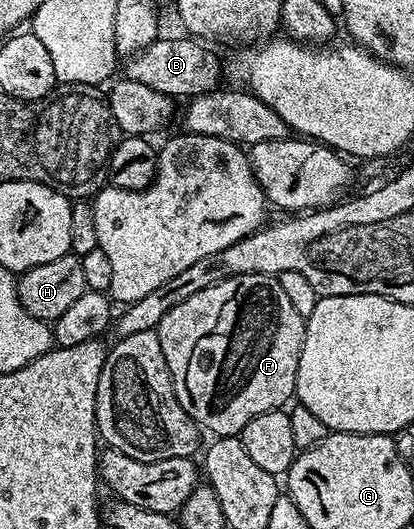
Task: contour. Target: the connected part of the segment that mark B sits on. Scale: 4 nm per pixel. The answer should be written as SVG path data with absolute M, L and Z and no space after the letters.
M159 36L157 41L144 47L144 51L135 53L125 62L125 76L136 83L144 83L144 87L152 87L175 99L189 99L214 92L219 88L221 81L218 80L222 77L222 65L218 62L217 55L212 50L205 49L201 40L181 36Z

